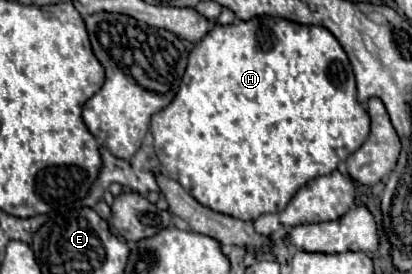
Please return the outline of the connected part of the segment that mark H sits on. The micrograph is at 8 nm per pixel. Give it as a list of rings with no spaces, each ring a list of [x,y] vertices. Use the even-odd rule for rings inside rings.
[[[253,17],[249,21],[235,21],[231,25],[215,25],[199,43],[201,45],[195,45],[189,53],[187,69],[175,99],[151,117],[149,129],[155,137],[153,147],[157,159],[165,167],[167,175],[205,207],[211,207],[213,211],[223,211],[225,215],[235,215],[235,219],[257,219],[263,213],[279,213],[283,211],[283,207],[287,207],[291,195],[295,195],[295,191],[303,183],[307,183],[307,179],[315,179],[315,175],[329,175],[337,169],[339,161],[347,159],[347,155],[351,155],[351,151],[357,151],[363,145],[363,139],[367,139],[369,115],[357,101],[351,63],[329,29],[319,25],[299,25],[281,17]]]

